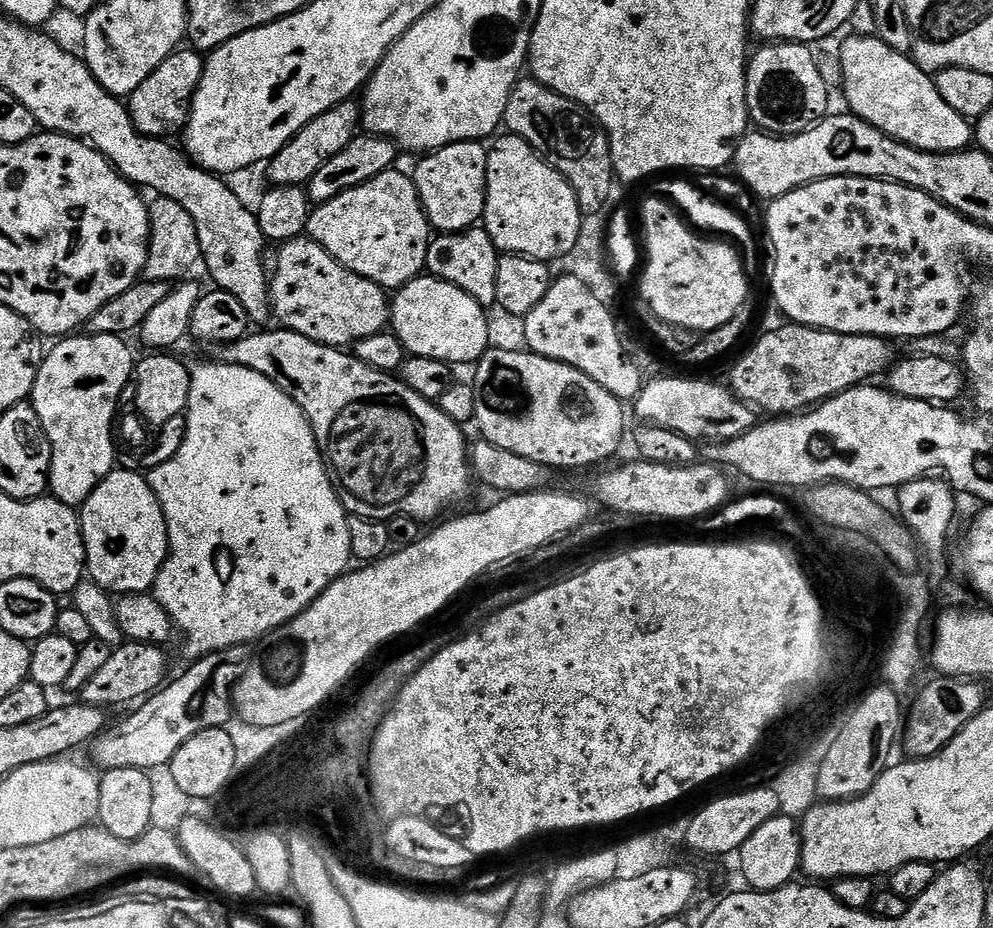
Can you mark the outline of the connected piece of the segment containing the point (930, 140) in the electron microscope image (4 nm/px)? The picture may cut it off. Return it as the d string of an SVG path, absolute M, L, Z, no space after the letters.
M852 34L849 37L840 48L840 72L844 75L844 96L852 107L849 108L851 115L860 117L890 138L923 152L962 152L973 143L973 125L942 99L935 79L923 72L911 55L890 50L886 42L877 40L875 36Z

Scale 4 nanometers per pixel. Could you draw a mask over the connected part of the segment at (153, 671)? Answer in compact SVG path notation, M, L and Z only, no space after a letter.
M125 642L118 648L112 649L110 659L106 666L98 670L95 678L90 678L86 686L79 692L81 701L95 708L111 710L119 704L132 704L143 701L152 695L153 692L159 692L169 679L168 656L164 653L165 649L158 644L134 644Z

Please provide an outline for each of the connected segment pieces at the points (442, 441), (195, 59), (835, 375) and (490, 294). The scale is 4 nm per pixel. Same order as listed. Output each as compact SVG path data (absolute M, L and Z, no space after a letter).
M283 326L277 327L277 329L277 332L256 330L241 338L241 340L234 341L233 344L219 345L219 363L246 366L250 370L258 370L258 374L270 378L270 382L274 382L287 396L294 398L294 402L306 414L306 418L312 427L312 433L316 435L320 451L324 453L324 465L328 468L328 477L332 480L338 498L344 504L345 512L353 516L365 516L371 520L383 520L385 522L395 516L409 516L421 522L432 519L432 521L435 521L437 519L435 516L439 512L444 512L451 504L458 503L471 490L472 484L474 485L474 473L470 463L470 444L469 441L464 441L465 429L451 420L440 409L439 403L422 398L422 394L418 394L413 388L406 386L403 380L397 378L393 373L379 372L374 370L374 366L366 366L366 362L362 362L351 351L319 344L302 334L290 332Z
M177 50L172 53L138 90L127 97L126 107L133 126L143 136L172 138L172 135L183 133L188 127L188 115L192 109L192 99L198 90L198 82L202 82L205 57L195 50Z
M784 322L781 328L766 333L733 366L730 387L739 400L761 413L768 412L764 414L776 418L800 414L831 396L871 381L871 376L883 377L897 359L892 347L893 341L883 336L838 334Z
M483 227L467 228L465 232L445 232L437 235L428 245L427 271L439 280L458 286L458 290L466 290L474 302L478 302L486 310L497 307L498 294L498 262L501 253L494 246L490 234Z

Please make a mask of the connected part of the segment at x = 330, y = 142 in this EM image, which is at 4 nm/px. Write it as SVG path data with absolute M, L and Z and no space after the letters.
M355 99L346 100L326 110L326 114L314 118L314 122L298 130L298 134L290 138L287 146L277 156L267 161L266 169L268 168L268 176L272 179L271 183L273 185L307 185L308 180L314 178L314 174L318 174L318 170L326 166L330 158L334 158L334 154L342 154L342 150L350 146L350 142L356 137L360 127L360 106Z

